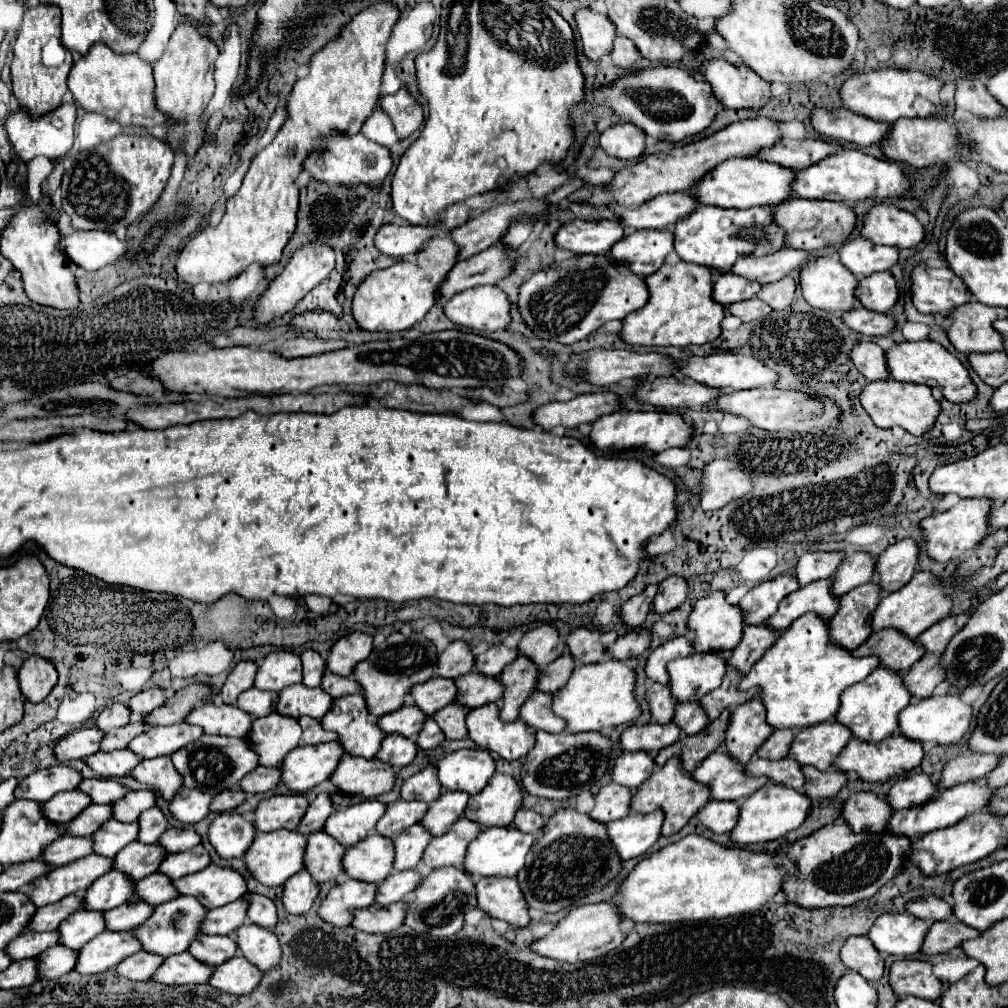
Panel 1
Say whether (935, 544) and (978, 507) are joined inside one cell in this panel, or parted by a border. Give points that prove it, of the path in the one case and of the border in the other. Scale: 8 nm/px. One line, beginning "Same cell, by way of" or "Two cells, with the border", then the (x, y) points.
Same cell, by way of (956, 527)

